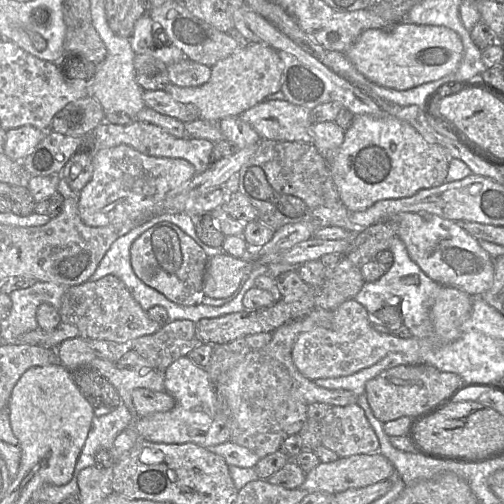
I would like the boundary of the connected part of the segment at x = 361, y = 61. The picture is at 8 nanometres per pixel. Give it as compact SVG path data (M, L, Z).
M403 20L390 27L365 30L344 54L369 81L403 91L453 73L462 59L463 45L449 28Z

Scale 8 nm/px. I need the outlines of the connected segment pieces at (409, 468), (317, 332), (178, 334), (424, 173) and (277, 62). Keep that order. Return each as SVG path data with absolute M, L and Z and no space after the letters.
M366 394L358 396L357 404L365 411L365 415L378 437L379 452L393 464L396 473L406 485L459 469L459 462L432 459L415 452L396 449L384 431L384 423L374 416Z
M355 299L343 302L333 310L333 324L330 329L317 327L301 333L292 349L292 360L299 372L310 380L352 375L368 368L387 354L398 352L408 359L408 364L420 364L420 339L411 336L402 339L392 334L377 332L372 326L372 316Z
M175 320L168 321L154 334L132 340L127 349L137 352L151 367L165 371L169 365L201 344L195 333L195 323Z
M355 115L351 126L344 132L343 143L331 156L328 166L340 201L350 212L357 212L380 200L407 198L419 190L440 186L446 182L450 159L443 147L428 142L406 122L389 115Z
M244 42L232 55L211 67L211 77L205 84L196 87L180 87L170 82L164 90L179 102L195 105L199 110L199 118L219 122L225 117L239 116L242 112L265 101L269 95L279 92L282 72L283 63L274 49L262 43Z

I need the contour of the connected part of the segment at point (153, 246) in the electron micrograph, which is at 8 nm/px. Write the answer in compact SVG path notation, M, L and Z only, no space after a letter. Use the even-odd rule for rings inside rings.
M156 223L131 245L130 263L136 276L146 285L182 306L201 304L204 297L203 276L208 256L194 239L175 224Z

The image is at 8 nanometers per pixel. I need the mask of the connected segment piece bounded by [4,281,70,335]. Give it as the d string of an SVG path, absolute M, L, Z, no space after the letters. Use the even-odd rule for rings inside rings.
M37 281L28 288L11 292L8 296L12 307L4 321L4 329L12 335L22 335L37 329L37 308L47 303L59 310L62 297L68 287L70 286Z

